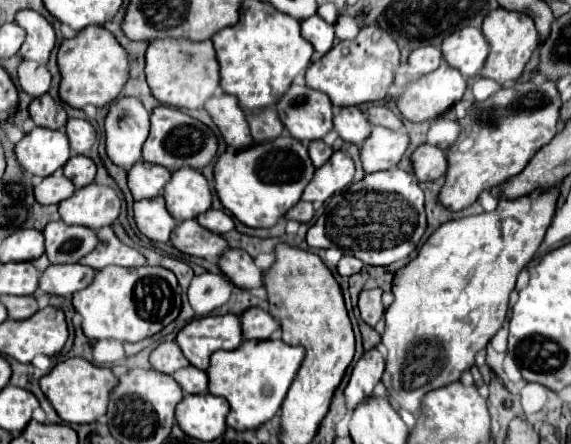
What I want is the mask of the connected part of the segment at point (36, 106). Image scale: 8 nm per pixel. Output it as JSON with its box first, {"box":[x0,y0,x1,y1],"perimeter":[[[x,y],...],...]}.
{"box":[28,94,68,128],"perimeter":[[[50,94],[38,96],[30,102],[28,106],[30,118],[34,120],[36,126],[44,126],[44,128],[64,128],[68,116],[62,108],[62,104],[58,100],[54,100]]]}

